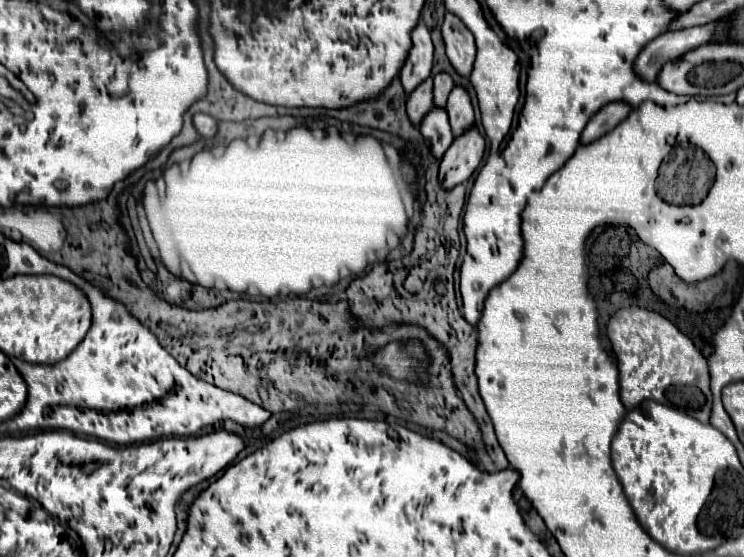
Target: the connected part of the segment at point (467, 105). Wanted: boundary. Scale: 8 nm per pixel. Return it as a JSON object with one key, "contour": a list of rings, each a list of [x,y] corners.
{"contour":[[[453,86],[445,108],[447,108],[449,122],[451,122],[451,128],[453,128],[455,136],[463,134],[463,130],[473,124],[471,96],[469,96],[469,92],[463,86]]]}

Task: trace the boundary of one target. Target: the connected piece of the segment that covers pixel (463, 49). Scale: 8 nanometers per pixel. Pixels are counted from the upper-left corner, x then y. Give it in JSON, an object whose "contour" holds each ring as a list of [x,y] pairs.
{"contour":[[[445,12],[441,34],[443,34],[443,42],[447,46],[447,56],[449,56],[451,64],[455,66],[455,70],[461,76],[469,76],[473,70],[473,60],[475,60],[473,34],[451,12]]]}

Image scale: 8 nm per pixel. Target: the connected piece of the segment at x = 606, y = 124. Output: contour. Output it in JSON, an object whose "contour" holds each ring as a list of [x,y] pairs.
{"contour":[[[609,102],[605,104],[585,126],[583,134],[581,134],[581,142],[593,142],[597,140],[601,134],[607,134],[609,130],[613,130],[613,126],[617,126],[621,120],[627,118],[627,114],[631,112],[631,106],[627,102]]]}

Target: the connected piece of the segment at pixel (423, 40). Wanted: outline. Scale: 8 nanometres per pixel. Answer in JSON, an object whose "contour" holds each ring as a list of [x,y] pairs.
{"contour":[[[419,18],[417,26],[411,30],[411,50],[405,58],[405,66],[401,68],[401,84],[409,94],[417,84],[421,84],[427,76],[431,76],[433,66],[433,44],[425,22]]]}

